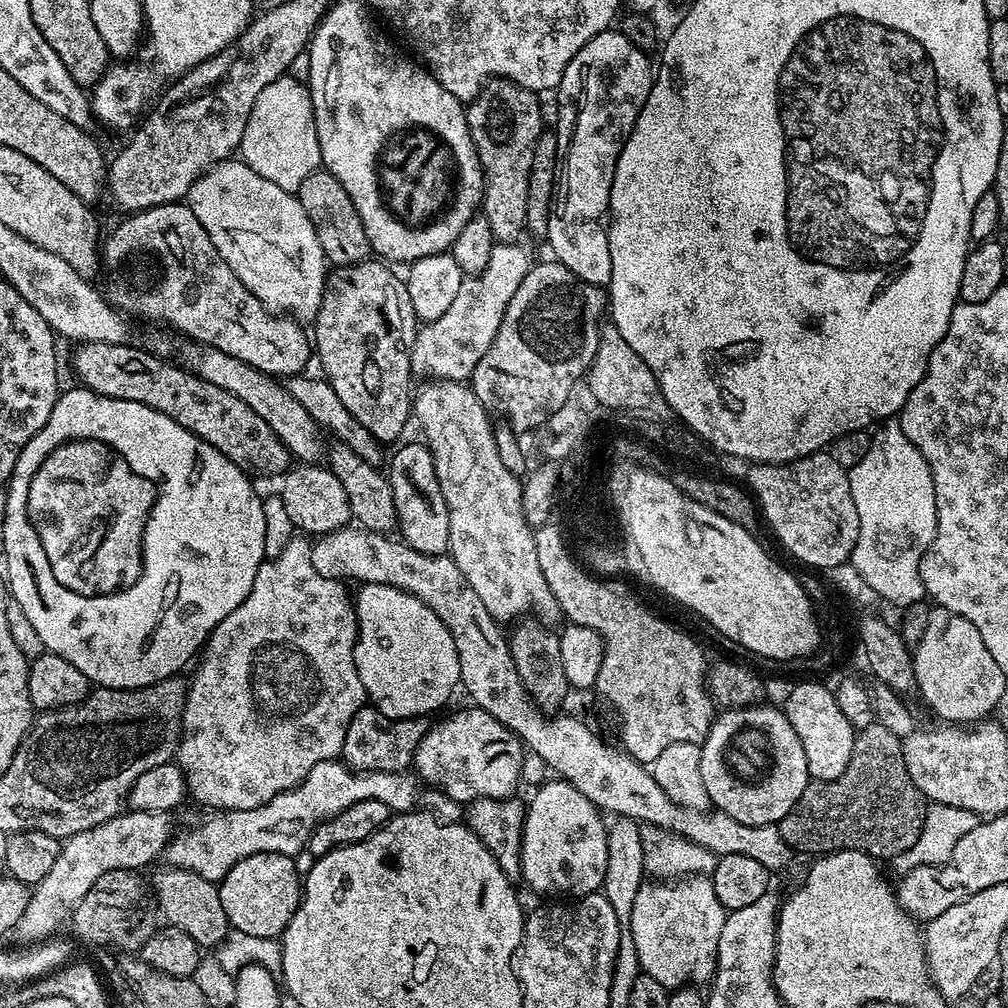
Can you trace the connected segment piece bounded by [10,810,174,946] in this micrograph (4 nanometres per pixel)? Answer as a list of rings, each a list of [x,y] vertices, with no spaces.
[[[124,810],[90,830],[69,836],[61,843],[58,862],[54,862],[50,874],[46,874],[46,878],[31,889],[26,910],[12,928],[11,939],[16,939],[15,943],[23,946],[51,937],[57,931],[55,928],[71,917],[73,908],[82,902],[90,886],[94,886],[102,874],[110,870],[141,870],[146,867],[155,856],[163,853],[174,835],[174,827],[168,820],[171,819],[166,812]]]

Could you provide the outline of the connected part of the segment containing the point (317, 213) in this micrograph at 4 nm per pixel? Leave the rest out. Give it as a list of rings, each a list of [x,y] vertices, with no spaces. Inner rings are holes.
[[[323,170],[306,174],[302,186],[294,195],[302,202],[302,210],[310,214],[310,222],[314,222],[314,234],[318,234],[318,242],[322,242],[322,250],[328,257],[329,265],[361,264],[373,255],[362,218],[358,218],[358,210],[354,210],[350,194],[346,194],[342,182],[338,182],[334,174]]]

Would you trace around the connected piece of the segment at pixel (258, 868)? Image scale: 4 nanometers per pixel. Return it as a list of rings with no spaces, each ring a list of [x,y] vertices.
[[[263,852],[244,858],[236,863],[218,884],[219,901],[226,914],[229,927],[238,934],[256,938],[277,939],[282,936],[294,910],[300,904],[302,878],[296,868],[297,861],[281,852]]]

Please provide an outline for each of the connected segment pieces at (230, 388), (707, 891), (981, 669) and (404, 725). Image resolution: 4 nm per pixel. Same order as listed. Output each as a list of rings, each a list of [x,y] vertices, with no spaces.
[[[184,342],[180,352],[188,359],[187,367],[195,370],[203,380],[234,394],[234,398],[242,398],[242,402],[246,402],[246,406],[250,406],[250,410],[254,410],[258,418],[262,418],[262,422],[266,422],[270,430],[278,434],[280,441],[286,445],[297,461],[316,462],[325,455],[326,443],[324,444],[323,438],[320,437],[322,435],[320,425],[314,422],[314,418],[310,418],[310,414],[306,414],[302,402],[297,402],[279,379],[267,376],[265,372],[260,372],[254,366],[230,354],[222,354],[222,350],[217,348],[201,346],[195,342]]]
[[[697,874],[675,882],[644,882],[634,898],[633,913],[627,924],[633,932],[643,975],[662,982],[662,986],[669,990],[688,985],[700,986],[703,985],[703,980],[704,983],[711,981],[716,973],[718,934],[722,934],[725,915],[726,910],[722,902],[718,902],[718,894],[714,894],[714,886],[707,875]]]
[[[936,606],[929,611],[920,643],[914,648],[914,663],[919,695],[924,695],[925,702],[944,719],[941,721],[979,721],[1004,696],[1006,678],[986,650],[982,634],[966,618],[945,608]]]
[[[365,706],[354,714],[350,730],[346,730],[346,742],[342,753],[343,763],[353,772],[402,772],[413,767],[418,750],[418,742],[427,734],[429,717],[386,718],[377,708]]]

